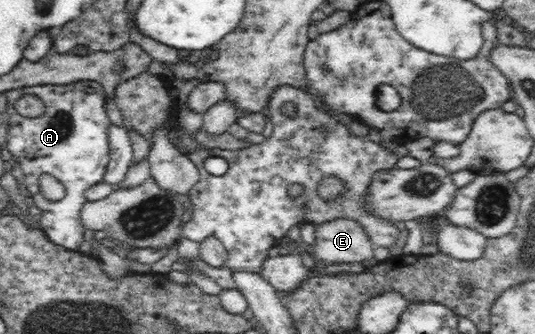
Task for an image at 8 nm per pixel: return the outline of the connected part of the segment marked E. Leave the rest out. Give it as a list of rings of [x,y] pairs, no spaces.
[[[352,218],[317,224],[314,244],[316,261],[358,263],[373,256],[373,247],[364,227]]]

